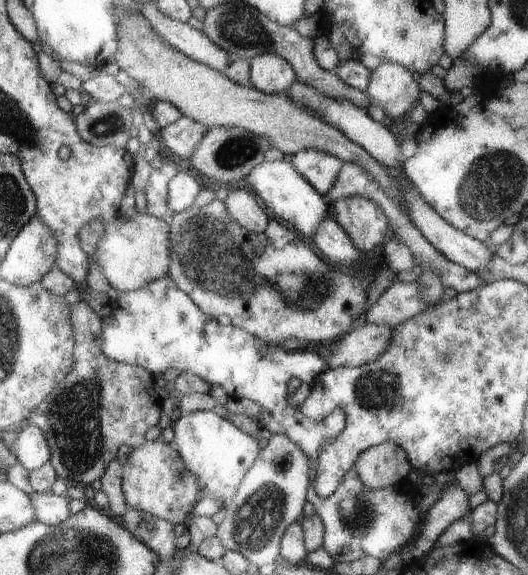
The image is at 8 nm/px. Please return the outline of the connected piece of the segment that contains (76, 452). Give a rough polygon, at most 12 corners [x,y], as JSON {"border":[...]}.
{"border":[[69,318],[73,366],[29,413],[68,484],[87,487],[159,420],[151,373],[99,354]]}

